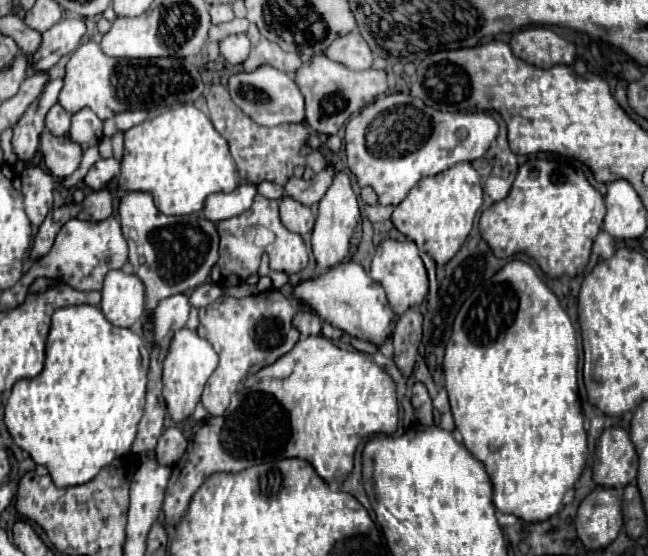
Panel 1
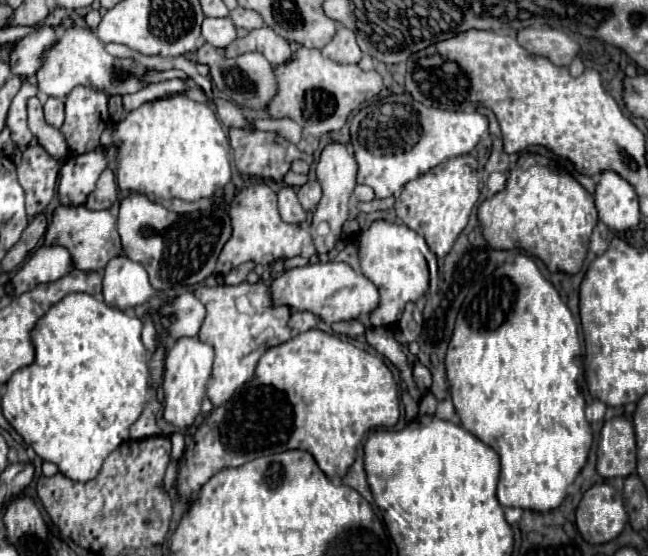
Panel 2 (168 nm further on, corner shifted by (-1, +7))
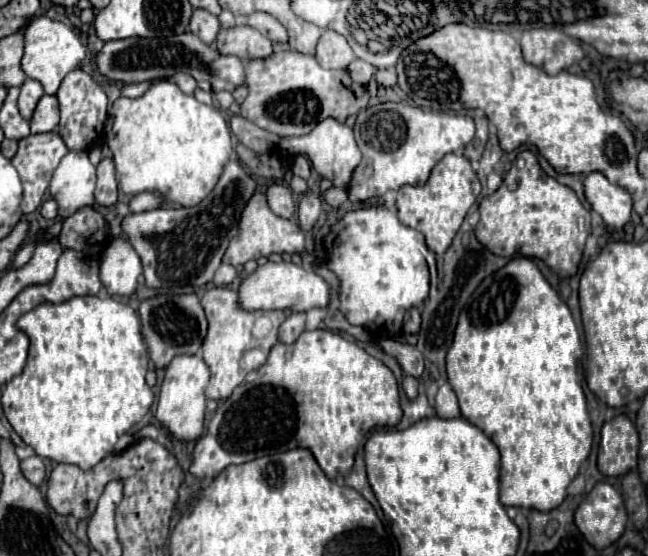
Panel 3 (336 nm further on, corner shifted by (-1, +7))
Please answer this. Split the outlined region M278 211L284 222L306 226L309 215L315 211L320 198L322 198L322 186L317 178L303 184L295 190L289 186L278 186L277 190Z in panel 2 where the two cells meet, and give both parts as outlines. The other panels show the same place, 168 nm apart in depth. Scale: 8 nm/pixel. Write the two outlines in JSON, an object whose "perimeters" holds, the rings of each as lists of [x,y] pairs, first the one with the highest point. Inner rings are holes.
{"perimeters":[[[[312,178],[310,181],[303,184],[302,187],[296,190],[297,198],[300,201],[304,211],[307,211],[308,215],[315,211],[320,198],[322,198],[322,186],[318,183],[317,178]]],[[[278,186],[277,190],[278,211],[284,222],[306,226],[309,215],[304,211],[297,198],[297,191],[289,186]]]]}

